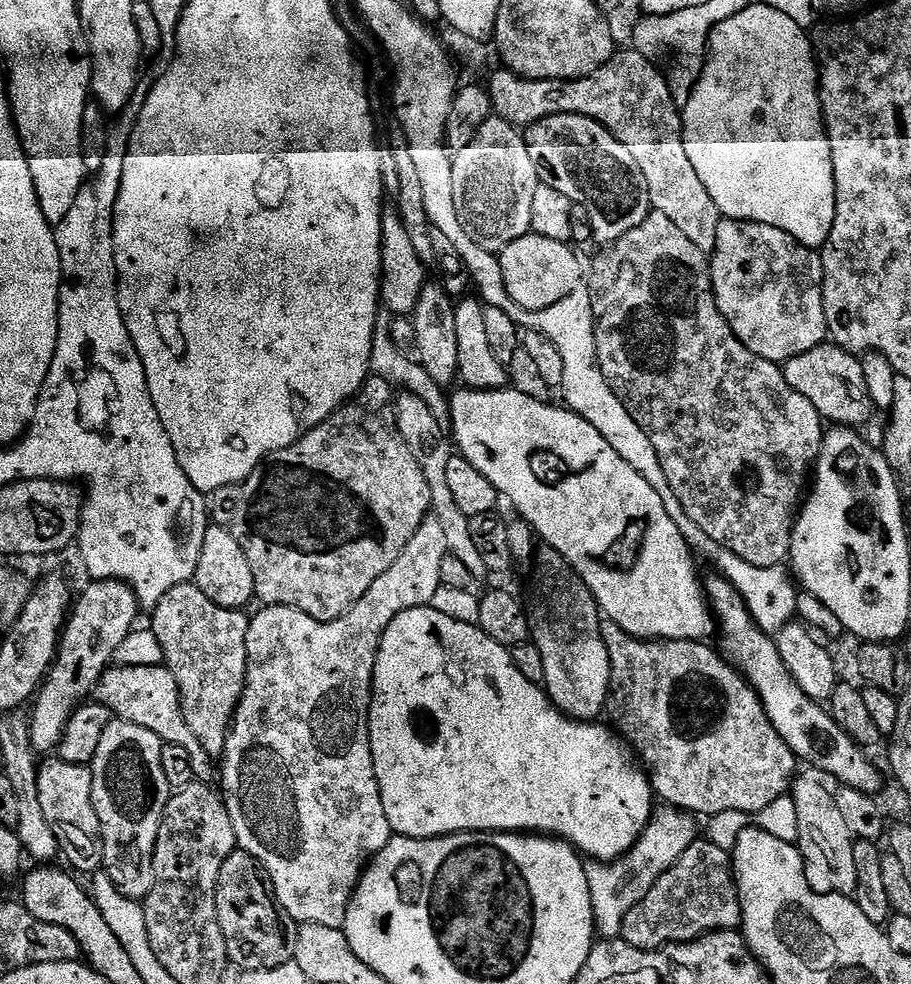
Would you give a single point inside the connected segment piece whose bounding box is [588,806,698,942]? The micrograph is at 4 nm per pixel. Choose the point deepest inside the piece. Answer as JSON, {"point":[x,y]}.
{"point":[616,889]}

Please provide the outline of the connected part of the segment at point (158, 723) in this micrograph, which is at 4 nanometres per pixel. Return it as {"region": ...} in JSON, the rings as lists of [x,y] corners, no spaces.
{"region":[[[114,666],[105,673],[94,696],[99,703],[111,708],[119,719],[134,726],[146,726],[146,730],[154,730],[154,734],[158,734],[165,745],[192,746],[197,743],[192,721],[186,715],[186,704],[182,699],[180,686],[172,669],[167,666]]]}

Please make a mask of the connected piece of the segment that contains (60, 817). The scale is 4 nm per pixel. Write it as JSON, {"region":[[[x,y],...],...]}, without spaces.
{"region":[[[59,758],[52,759],[48,765],[40,768],[38,794],[42,802],[42,814],[46,814],[48,821],[57,829],[73,828],[76,831],[72,840],[80,844],[80,852],[86,859],[103,857],[104,835],[100,832],[98,814],[92,801],[94,781],[91,767],[83,764],[68,764]]]}

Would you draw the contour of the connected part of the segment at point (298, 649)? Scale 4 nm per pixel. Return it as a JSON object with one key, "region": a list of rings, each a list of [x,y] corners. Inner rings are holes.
{"region":[[[429,518],[424,521],[423,526],[418,530],[418,534],[414,534],[414,538],[410,538],[408,549],[400,555],[398,562],[394,562],[394,566],[390,566],[390,570],[382,578],[378,578],[378,582],[374,582],[374,586],[370,586],[370,590],[364,595],[359,602],[342,618],[332,620],[327,624],[321,620],[310,618],[310,614],[302,614],[293,608],[286,606],[278,606],[273,604],[271,606],[261,607],[261,612],[254,615],[248,621],[248,633],[246,634],[246,650],[248,651],[248,683],[244,686],[244,693],[240,699],[240,704],[236,708],[236,719],[232,721],[232,731],[228,733],[228,747],[224,756],[224,774],[228,778],[234,778],[232,784],[226,791],[226,803],[228,806],[228,813],[234,822],[234,834],[236,835],[236,843],[239,851],[248,852],[254,858],[258,858],[258,862],[263,866],[272,879],[272,889],[276,892],[276,900],[280,907],[292,917],[297,925],[303,926],[305,924],[317,924],[318,926],[330,926],[331,928],[343,929],[346,918],[348,917],[348,907],[352,904],[352,896],[356,893],[356,885],[359,884],[361,876],[364,875],[365,868],[368,867],[372,857],[377,856],[380,851],[392,841],[394,835],[390,822],[386,818],[386,806],[382,806],[382,794],[378,786],[378,778],[374,770],[374,758],[372,757],[372,743],[370,742],[370,726],[368,725],[368,715],[372,709],[372,675],[374,674],[374,666],[376,665],[376,655],[380,649],[382,638],[386,634],[386,630],[390,626],[390,622],[394,622],[394,618],[398,618],[398,614],[402,614],[411,608],[423,608],[431,605],[432,599],[436,591],[442,587],[440,579],[442,578],[442,562],[449,556],[449,550],[446,546],[446,530],[442,530],[439,520]]]}

